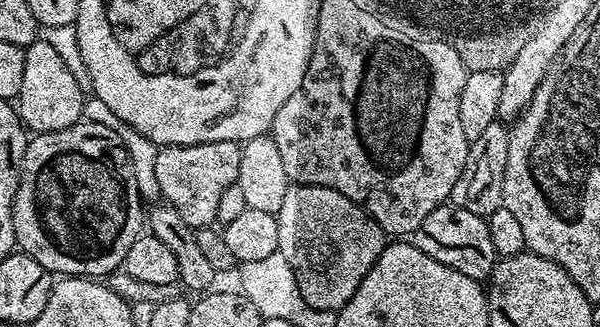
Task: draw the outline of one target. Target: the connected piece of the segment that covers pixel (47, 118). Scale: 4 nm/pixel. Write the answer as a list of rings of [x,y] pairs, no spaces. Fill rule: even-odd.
[[[41,39],[25,46],[24,79],[20,95],[16,99],[18,117],[31,134],[64,131],[76,122],[83,120],[82,112],[86,106],[87,94],[82,94],[79,74],[68,69],[68,63],[60,59],[58,52]]]

